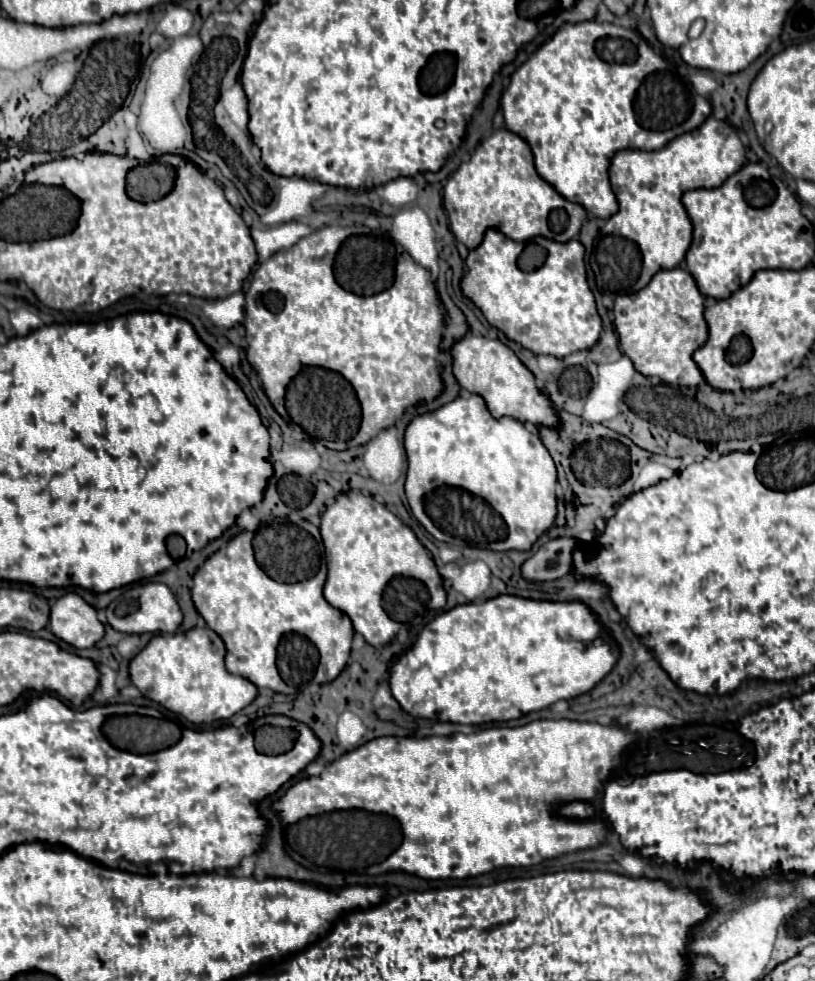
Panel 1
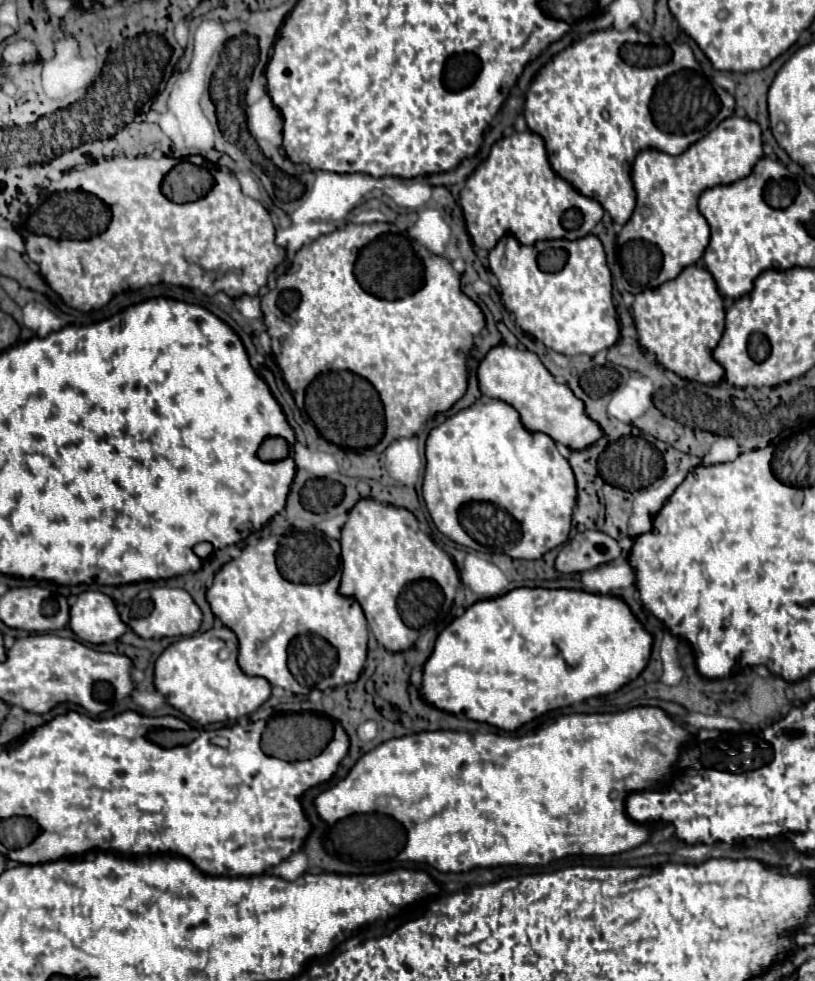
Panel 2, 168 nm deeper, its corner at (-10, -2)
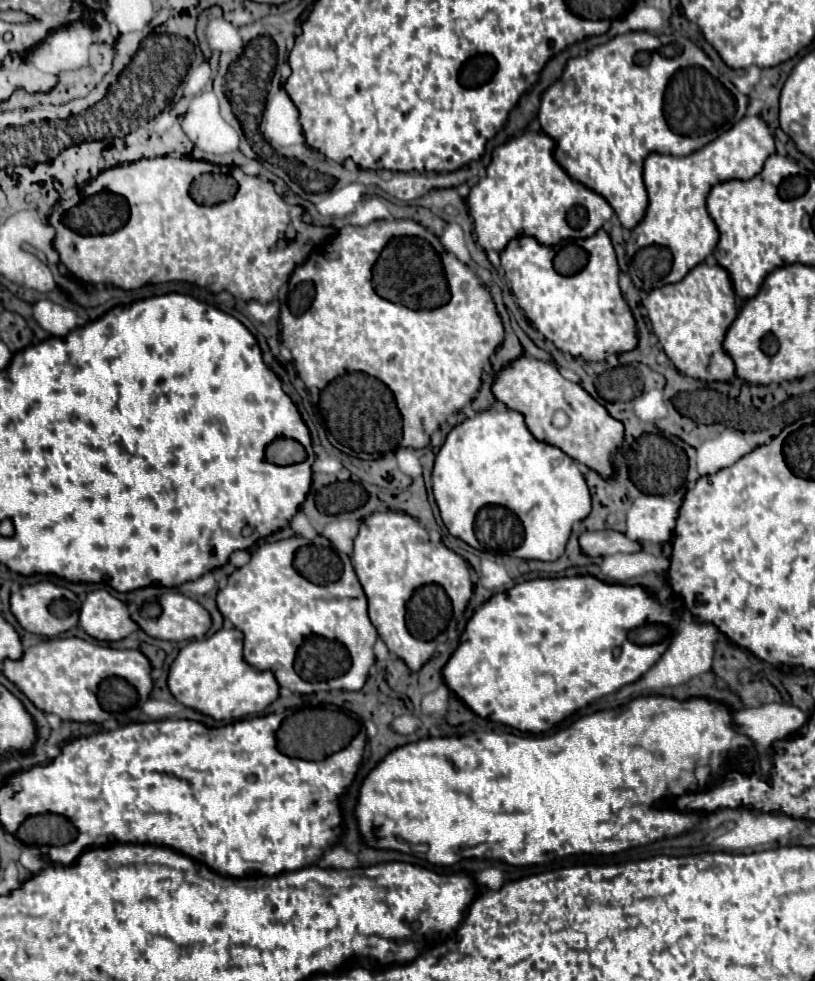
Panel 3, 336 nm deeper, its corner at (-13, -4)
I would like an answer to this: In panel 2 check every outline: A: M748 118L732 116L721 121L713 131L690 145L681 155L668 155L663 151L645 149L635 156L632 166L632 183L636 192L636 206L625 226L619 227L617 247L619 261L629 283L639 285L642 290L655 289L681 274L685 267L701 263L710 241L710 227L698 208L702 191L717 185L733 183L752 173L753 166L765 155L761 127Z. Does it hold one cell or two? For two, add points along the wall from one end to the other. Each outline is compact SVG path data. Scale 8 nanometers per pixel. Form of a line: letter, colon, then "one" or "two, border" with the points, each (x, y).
A: one

